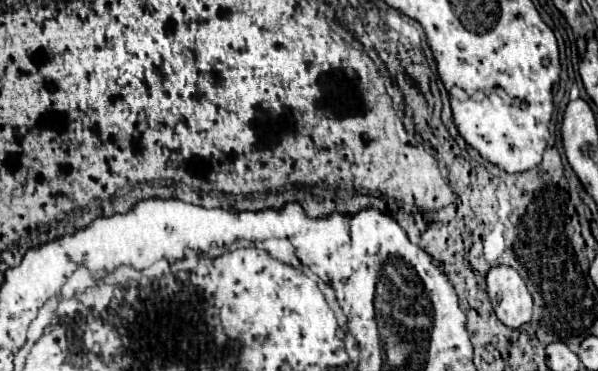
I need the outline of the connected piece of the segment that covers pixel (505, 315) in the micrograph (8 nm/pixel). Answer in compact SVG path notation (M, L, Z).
M498 265L486 275L488 297L496 317L508 327L522 327L532 317L532 295L514 267Z

